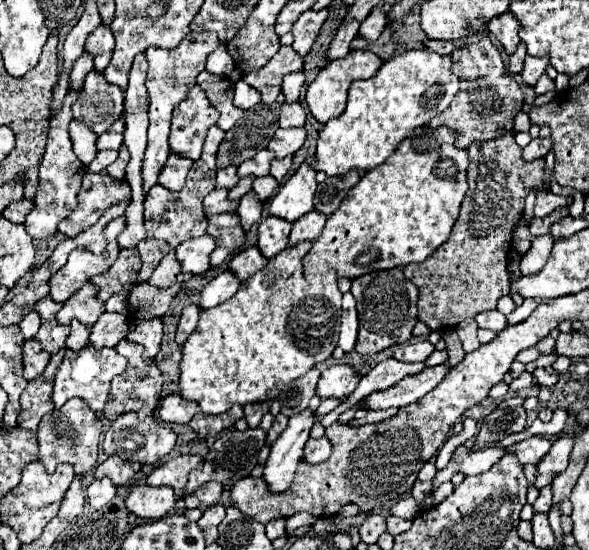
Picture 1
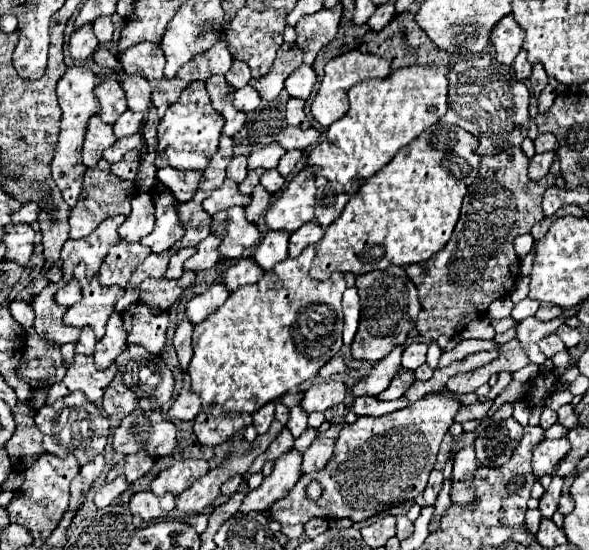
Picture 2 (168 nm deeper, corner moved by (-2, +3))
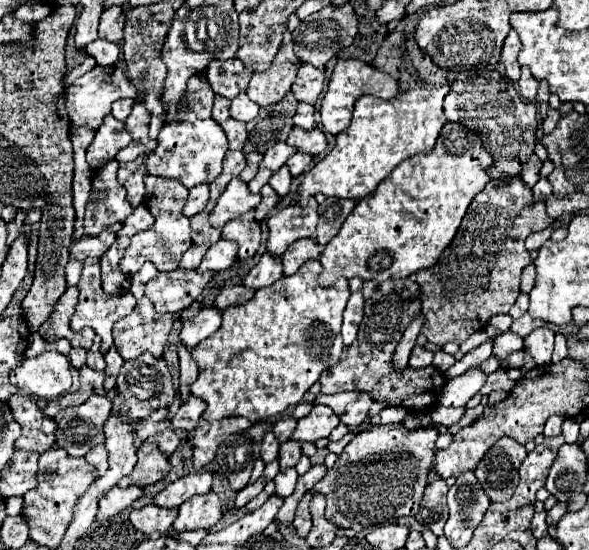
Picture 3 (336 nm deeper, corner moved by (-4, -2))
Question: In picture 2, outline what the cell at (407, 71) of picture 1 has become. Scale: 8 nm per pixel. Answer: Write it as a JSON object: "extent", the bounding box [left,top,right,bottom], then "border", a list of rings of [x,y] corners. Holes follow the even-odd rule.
{"extent":[307,66,447,184],"border":[[[409,66],[395,70],[385,80],[359,82],[349,90],[349,112],[327,130],[327,138],[317,144],[307,158],[307,166],[315,168],[315,176],[347,184],[349,180],[367,180],[377,174],[391,158],[409,142],[413,142],[425,128],[435,124],[447,112],[447,66]]]}

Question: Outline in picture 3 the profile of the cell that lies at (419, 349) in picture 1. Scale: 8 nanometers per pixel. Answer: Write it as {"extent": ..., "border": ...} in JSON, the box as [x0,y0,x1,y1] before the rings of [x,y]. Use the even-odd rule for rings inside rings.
{"extent":[409,345,433,369],"border":[[[419,345],[413,347],[411,359],[409,359],[409,367],[411,369],[425,369],[429,365],[433,365],[433,353],[427,351],[425,347],[419,347]]]}

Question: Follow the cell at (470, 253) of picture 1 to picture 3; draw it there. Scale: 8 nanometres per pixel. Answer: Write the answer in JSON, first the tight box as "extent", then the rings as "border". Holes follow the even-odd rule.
{"extent":[415,175,553,345],"border":[[[519,175],[511,177],[509,181],[493,179],[489,185],[485,185],[485,189],[477,193],[475,199],[471,201],[455,239],[443,251],[433,269],[429,267],[415,273],[415,281],[419,283],[421,289],[421,303],[425,315],[421,333],[427,337],[427,341],[435,345],[445,345],[449,341],[461,345],[471,333],[483,329],[491,315],[507,313],[519,297],[521,271],[525,265],[531,263],[529,251],[525,249],[525,239],[529,233],[543,231],[551,223],[553,219],[549,219],[549,215],[545,213],[545,203],[535,201],[529,185]]]}

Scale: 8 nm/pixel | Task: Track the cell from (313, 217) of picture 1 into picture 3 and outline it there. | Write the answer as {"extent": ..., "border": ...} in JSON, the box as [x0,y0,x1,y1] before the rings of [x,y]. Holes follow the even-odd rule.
{"extent":[281,239,323,275],"border":[[[299,239],[297,243],[293,243],[293,247],[289,247],[289,251],[285,251],[285,255],[281,255],[283,273],[293,275],[305,261],[317,259],[321,251],[323,247],[315,239]]]}

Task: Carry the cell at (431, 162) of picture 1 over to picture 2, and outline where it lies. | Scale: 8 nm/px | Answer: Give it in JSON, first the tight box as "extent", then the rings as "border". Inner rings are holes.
{"extent":[313,124,481,276],"border":[[[435,124],[427,128],[411,146],[405,146],[395,156],[395,162],[387,170],[379,170],[371,182],[363,182],[357,194],[351,196],[343,214],[325,228],[325,236],[315,246],[317,258],[313,268],[325,268],[329,272],[351,272],[355,276],[367,274],[373,270],[383,270],[391,264],[409,266],[429,260],[433,254],[443,250],[451,232],[457,224],[461,202],[477,178],[481,156],[475,154],[479,140],[469,132],[451,124]]]}

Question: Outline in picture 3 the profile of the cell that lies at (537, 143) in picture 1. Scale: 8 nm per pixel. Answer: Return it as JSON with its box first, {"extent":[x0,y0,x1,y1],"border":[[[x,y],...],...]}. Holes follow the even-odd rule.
{"extent":[533,177,551,199],"border":[[[541,177],[535,185],[533,185],[533,195],[535,199],[547,199],[551,195],[551,183],[547,177]]]}

